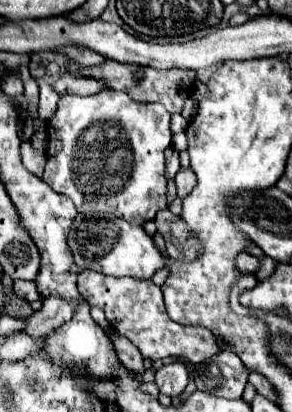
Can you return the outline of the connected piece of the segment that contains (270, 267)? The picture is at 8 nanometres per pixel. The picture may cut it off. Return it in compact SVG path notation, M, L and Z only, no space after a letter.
M264 257L264 259L260 261L260 269L258 269L256 279L258 279L258 281L268 279L268 277L274 273L274 267L276 267L276 261L274 261L274 259L270 259L270 257Z

